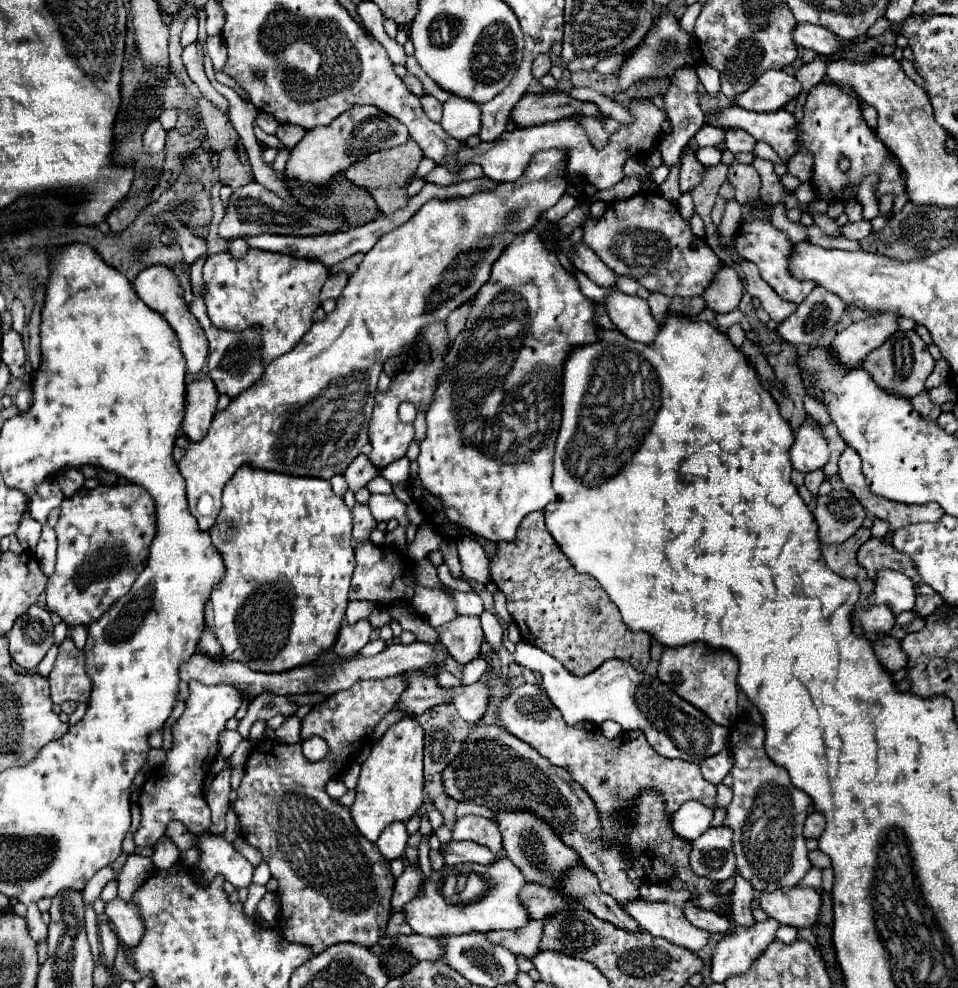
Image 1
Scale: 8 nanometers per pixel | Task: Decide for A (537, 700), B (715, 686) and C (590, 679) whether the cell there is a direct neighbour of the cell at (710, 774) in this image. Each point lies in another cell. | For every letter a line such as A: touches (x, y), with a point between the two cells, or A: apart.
A: touches (704, 777)
B: apart
C: touches (713, 754)

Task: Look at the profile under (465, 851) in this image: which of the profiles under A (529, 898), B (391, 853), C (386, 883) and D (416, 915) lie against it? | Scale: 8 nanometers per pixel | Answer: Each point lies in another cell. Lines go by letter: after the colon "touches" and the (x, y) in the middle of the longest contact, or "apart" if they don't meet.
A: apart
B: apart
C: apart
D: touches (473, 862)

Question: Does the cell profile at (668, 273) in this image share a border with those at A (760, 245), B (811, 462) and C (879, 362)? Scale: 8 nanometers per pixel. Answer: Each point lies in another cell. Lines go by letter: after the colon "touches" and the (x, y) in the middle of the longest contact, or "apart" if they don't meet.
A: apart
B: apart
C: apart

